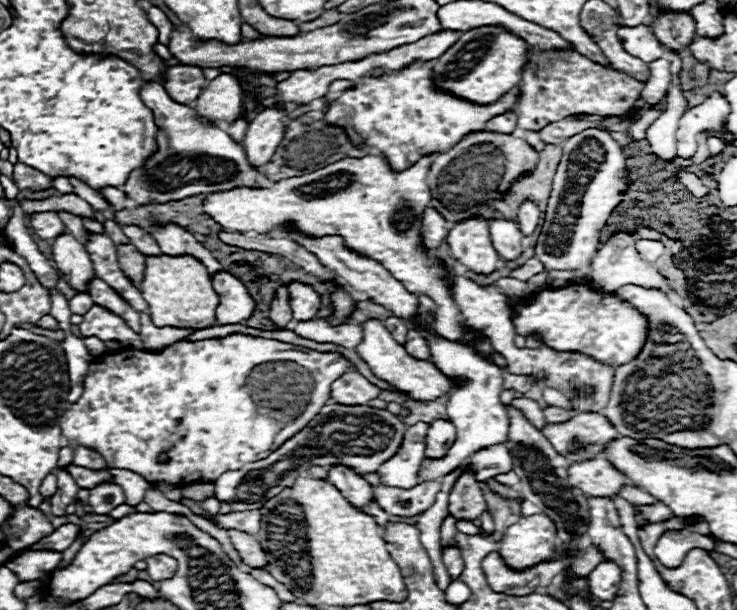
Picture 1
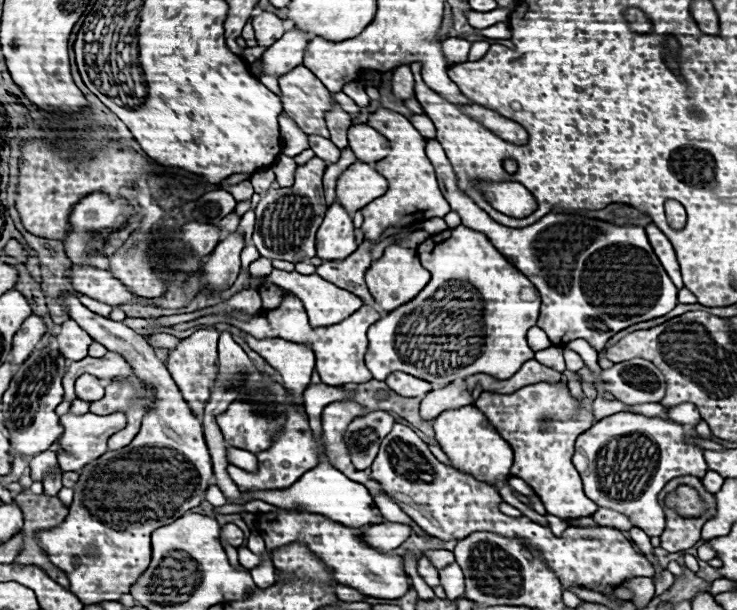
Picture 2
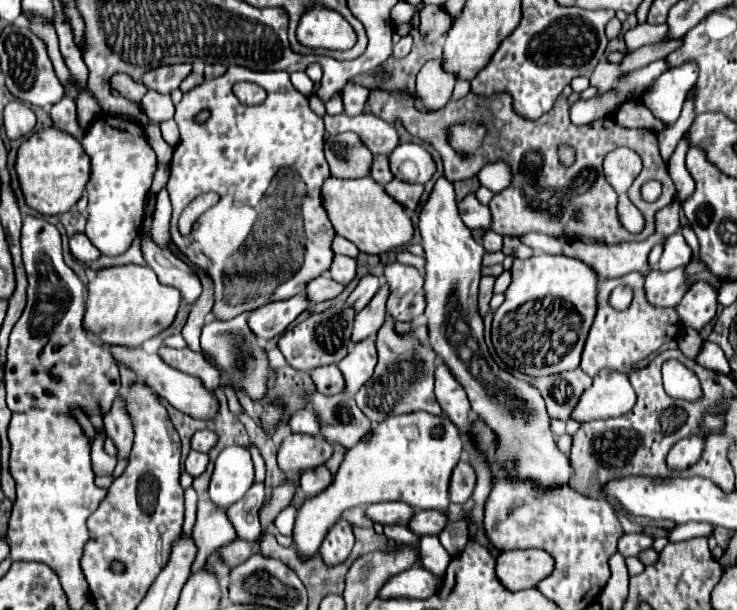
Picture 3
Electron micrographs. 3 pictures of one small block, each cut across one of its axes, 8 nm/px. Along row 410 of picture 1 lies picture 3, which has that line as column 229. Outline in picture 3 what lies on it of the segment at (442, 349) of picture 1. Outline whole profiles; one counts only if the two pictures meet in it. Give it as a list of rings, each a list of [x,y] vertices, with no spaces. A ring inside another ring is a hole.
[[[240,446],[224,448],[216,460],[216,468],[210,482],[210,500],[218,508],[228,508],[244,494],[254,482],[254,464],[250,452]]]

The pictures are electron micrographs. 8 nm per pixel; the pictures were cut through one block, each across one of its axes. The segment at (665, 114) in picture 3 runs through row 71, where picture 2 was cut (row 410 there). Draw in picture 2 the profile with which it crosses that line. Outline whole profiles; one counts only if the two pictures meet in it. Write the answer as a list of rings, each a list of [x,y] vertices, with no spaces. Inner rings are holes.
[[[680,404],[674,408],[666,408],[666,412],[668,412],[670,420],[684,424],[684,426],[690,426],[690,428],[694,428],[702,420],[696,406],[692,406],[692,404]]]

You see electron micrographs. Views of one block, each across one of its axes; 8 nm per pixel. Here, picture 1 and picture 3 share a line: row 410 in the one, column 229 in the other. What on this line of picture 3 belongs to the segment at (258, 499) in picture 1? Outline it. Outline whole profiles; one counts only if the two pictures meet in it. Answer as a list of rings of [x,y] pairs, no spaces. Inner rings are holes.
[[[240,314],[226,322],[214,320],[210,324],[204,324],[200,344],[202,344],[204,358],[212,366],[218,366],[220,374],[226,378],[224,384],[228,388],[232,388],[234,392],[240,392],[240,390],[246,392],[252,398],[252,402],[258,402],[268,392],[268,380],[274,376],[274,368],[270,368],[270,364],[268,364],[266,350],[256,344],[256,336],[248,328],[246,318],[248,318],[248,314]]]

